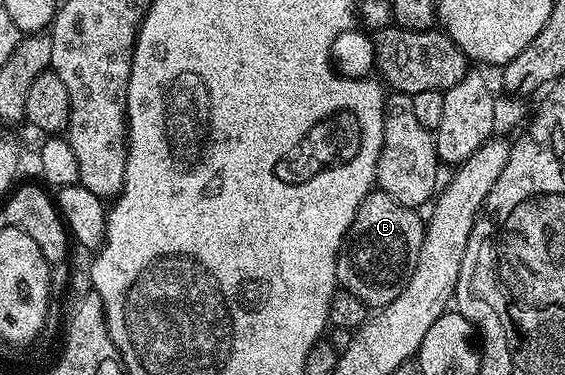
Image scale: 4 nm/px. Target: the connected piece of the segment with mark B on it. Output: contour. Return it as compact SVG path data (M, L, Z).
M372 192L357 208L357 216L347 230L347 237L343 239L343 249L335 260L335 277L338 285L344 290L353 292L357 300L361 300L369 308L388 306L409 284L413 272L417 268L417 260L423 243L424 219L419 219L420 211L410 206L402 206L393 196L382 192Z

